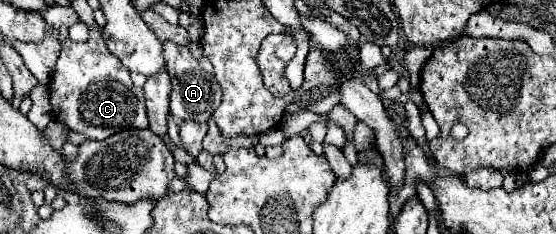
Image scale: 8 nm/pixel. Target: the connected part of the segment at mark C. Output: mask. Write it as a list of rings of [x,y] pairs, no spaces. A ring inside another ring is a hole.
[[[89,25],[89,39],[87,41],[71,41],[69,37],[63,43],[61,55],[57,59],[57,67],[53,79],[49,83],[49,99],[51,109],[57,119],[61,119],[71,131],[79,131],[93,141],[103,141],[121,129],[147,129],[147,111],[145,111],[145,97],[143,89],[135,87],[131,81],[129,71],[121,65],[121,61],[111,55],[103,43],[103,27]]]

